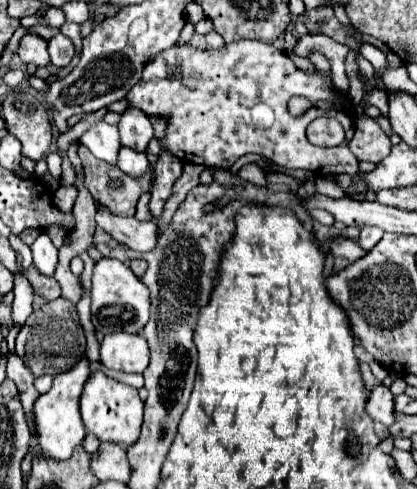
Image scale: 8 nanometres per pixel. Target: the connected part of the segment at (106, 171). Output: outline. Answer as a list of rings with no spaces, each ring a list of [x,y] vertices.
[[[79,144],[79,156],[81,156],[83,168],[85,168],[85,186],[93,194],[93,200],[105,204],[117,216],[133,216],[139,196],[151,190],[153,166],[149,166],[149,172],[145,176],[125,176],[125,172],[121,172],[117,166],[111,166],[111,164],[97,160],[83,144]]]

